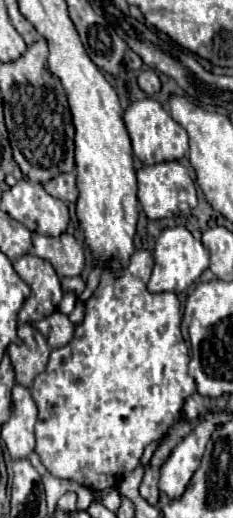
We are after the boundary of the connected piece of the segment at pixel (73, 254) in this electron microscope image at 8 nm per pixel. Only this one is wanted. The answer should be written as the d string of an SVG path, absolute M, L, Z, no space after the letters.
M62 233L60 237L34 237L34 253L40 259L52 263L58 277L76 277L84 269L84 247L74 239L74 235Z

